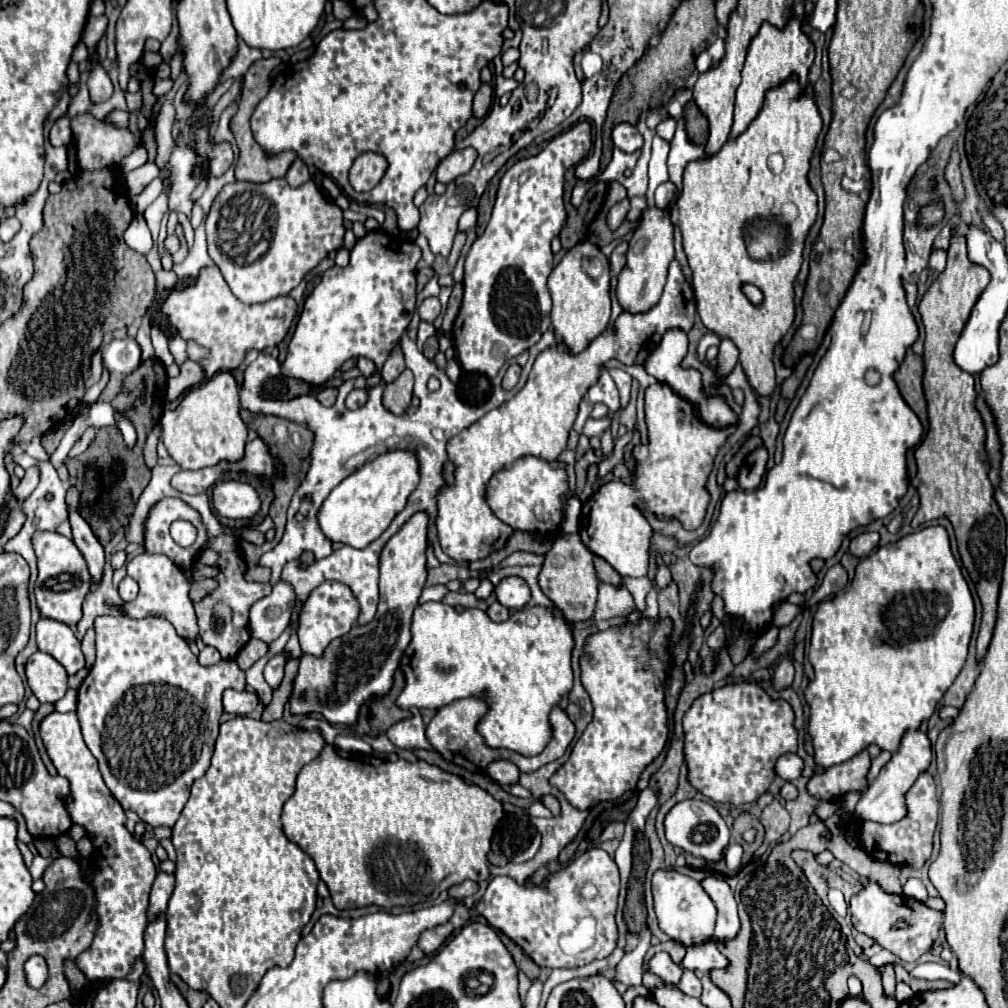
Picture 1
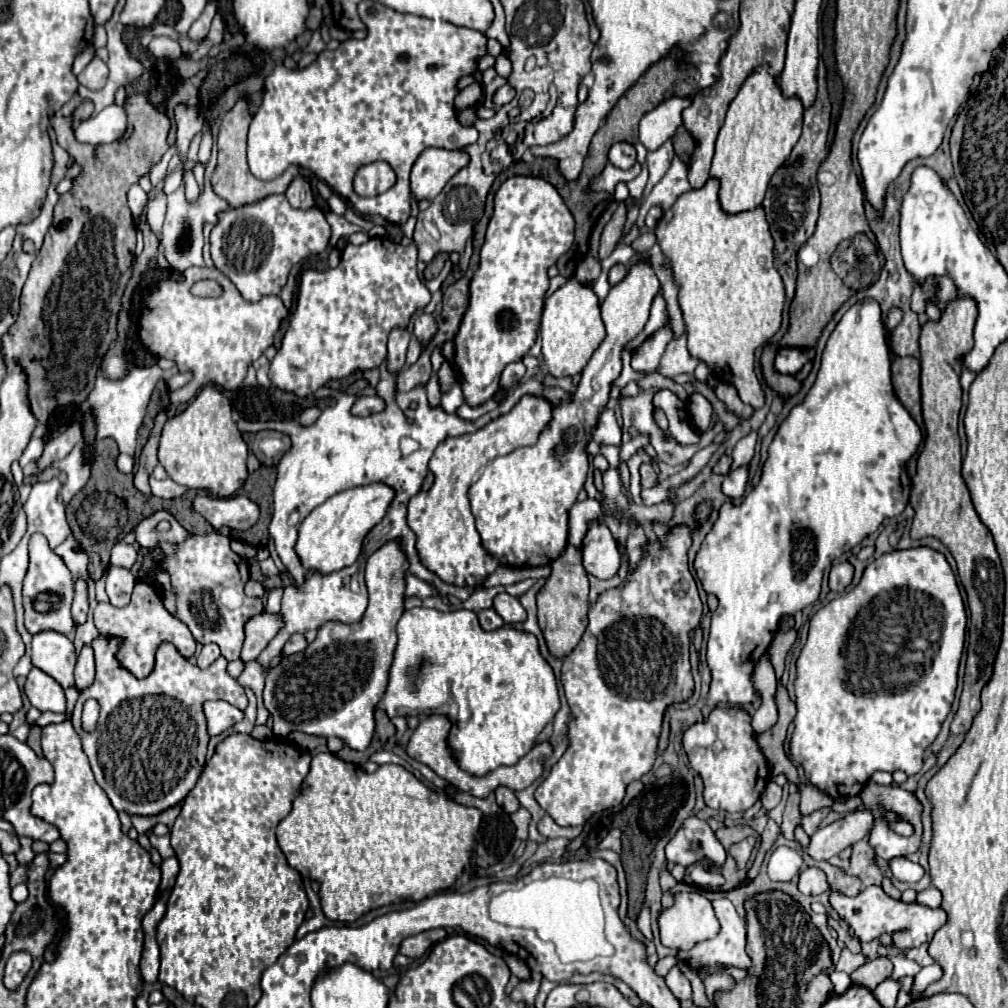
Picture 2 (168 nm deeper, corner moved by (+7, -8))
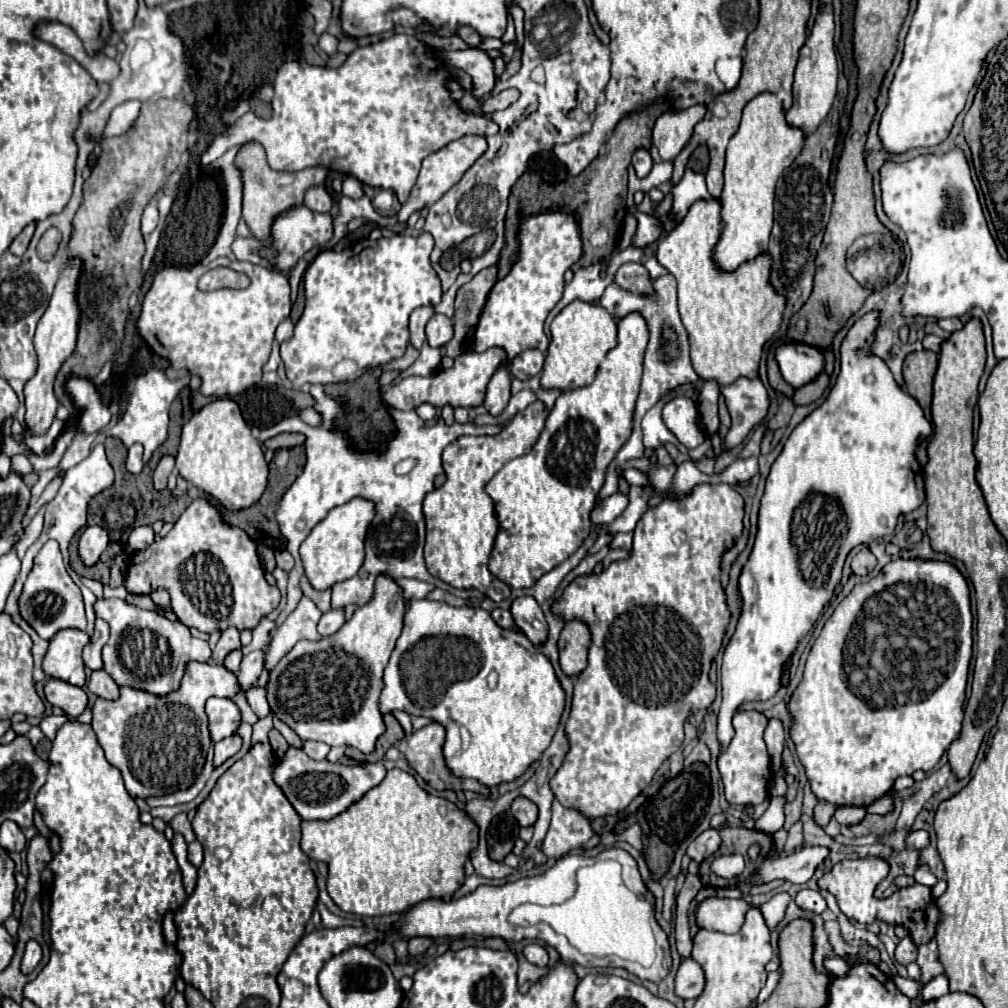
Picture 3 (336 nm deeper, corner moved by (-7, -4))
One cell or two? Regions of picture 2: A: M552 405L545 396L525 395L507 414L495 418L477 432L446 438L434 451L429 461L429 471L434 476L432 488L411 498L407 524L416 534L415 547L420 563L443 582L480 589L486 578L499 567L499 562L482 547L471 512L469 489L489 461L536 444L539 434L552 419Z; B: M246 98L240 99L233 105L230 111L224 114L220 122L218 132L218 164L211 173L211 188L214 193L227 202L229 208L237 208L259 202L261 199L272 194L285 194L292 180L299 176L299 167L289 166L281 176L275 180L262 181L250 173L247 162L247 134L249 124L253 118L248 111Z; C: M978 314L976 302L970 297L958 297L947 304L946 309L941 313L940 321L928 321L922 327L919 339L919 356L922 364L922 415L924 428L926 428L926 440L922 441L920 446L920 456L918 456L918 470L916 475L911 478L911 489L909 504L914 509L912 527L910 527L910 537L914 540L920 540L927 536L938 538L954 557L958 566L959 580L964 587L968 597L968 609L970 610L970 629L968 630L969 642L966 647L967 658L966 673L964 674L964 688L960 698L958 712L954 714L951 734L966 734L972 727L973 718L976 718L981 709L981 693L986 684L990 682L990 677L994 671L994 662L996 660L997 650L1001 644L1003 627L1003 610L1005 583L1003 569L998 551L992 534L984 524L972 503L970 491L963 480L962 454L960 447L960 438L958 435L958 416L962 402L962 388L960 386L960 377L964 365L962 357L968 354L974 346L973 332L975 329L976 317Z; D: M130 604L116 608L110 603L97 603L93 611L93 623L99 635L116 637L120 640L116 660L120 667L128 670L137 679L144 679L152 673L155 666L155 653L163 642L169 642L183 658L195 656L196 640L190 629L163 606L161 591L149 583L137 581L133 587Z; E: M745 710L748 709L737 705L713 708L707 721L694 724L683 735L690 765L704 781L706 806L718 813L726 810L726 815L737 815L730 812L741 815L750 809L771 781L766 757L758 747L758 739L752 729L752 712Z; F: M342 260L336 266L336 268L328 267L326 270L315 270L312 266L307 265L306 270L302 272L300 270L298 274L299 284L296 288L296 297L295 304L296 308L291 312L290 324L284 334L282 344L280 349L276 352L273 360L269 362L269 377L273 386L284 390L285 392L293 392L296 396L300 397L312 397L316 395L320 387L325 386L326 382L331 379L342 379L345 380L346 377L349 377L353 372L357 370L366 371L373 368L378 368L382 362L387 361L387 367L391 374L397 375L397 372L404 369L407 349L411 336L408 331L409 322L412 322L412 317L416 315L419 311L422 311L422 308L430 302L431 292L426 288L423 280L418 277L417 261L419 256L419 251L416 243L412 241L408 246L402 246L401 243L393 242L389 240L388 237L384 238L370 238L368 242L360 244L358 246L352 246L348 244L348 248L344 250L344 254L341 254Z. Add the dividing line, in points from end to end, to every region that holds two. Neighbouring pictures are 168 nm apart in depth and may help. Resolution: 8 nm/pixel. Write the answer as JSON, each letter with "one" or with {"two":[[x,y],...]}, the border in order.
{"A":"one","B":"one","C":"one","D":"one","E":"one","F":{"two":[[405,327],[397,326],[388,334],[386,340],[387,360]]}}

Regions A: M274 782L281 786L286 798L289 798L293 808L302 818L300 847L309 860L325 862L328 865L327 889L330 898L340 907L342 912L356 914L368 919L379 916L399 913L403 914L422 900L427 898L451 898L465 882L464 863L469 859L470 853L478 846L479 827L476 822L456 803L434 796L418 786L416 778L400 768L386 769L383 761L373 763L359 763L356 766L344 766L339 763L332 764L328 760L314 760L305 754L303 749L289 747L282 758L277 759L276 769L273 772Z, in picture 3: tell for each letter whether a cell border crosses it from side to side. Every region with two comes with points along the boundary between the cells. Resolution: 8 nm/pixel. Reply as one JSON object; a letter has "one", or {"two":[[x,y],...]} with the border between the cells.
{"A":{"two":[[387,769],[378,783],[339,813],[326,819],[302,819]]}}

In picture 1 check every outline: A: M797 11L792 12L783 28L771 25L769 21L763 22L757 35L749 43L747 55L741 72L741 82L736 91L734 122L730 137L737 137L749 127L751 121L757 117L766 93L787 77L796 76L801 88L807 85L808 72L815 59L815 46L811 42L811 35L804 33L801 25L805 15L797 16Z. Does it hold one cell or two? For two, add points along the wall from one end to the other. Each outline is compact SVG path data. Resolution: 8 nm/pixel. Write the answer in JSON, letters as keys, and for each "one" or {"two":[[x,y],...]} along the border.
{"A":"one"}

